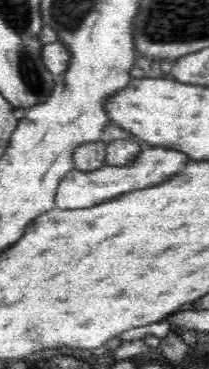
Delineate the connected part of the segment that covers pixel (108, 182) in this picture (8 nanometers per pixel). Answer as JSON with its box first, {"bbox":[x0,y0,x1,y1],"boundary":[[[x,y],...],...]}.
{"bbox":[54,146,188,210],"boundary":[[[143,146],[142,151],[125,166],[105,165],[92,171],[81,171],[73,169],[63,176],[56,190],[54,206],[61,210],[71,210],[71,208],[89,208],[95,206],[97,202],[103,202],[119,194],[131,192],[131,190],[141,190],[153,184],[159,184],[167,180],[169,176],[175,176],[188,163],[188,156],[178,150],[165,148],[163,146]]]}

